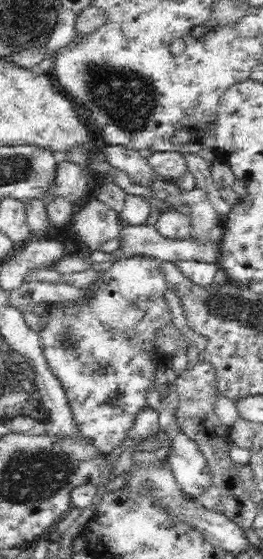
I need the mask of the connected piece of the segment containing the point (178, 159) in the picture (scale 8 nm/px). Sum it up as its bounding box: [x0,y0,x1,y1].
[147,150,188,182]

